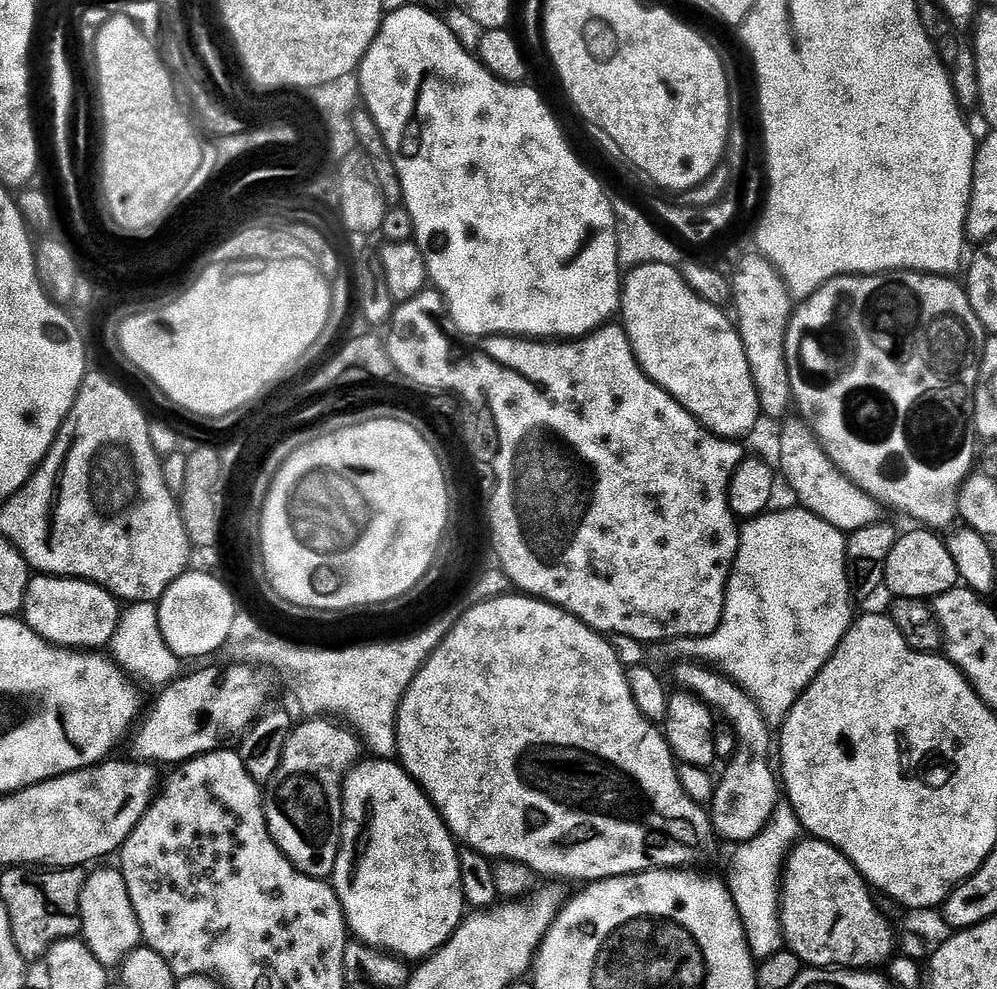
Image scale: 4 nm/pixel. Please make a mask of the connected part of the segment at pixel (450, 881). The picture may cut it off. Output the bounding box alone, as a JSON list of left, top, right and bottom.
[330,758,466,961]

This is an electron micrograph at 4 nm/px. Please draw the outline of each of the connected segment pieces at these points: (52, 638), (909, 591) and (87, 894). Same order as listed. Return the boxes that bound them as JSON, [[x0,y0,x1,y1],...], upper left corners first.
[[22,574,122,650],[884,531,958,600],[80,867,141,967]]

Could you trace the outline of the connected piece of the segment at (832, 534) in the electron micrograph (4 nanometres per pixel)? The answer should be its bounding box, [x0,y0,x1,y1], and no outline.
[667,507,854,726]

